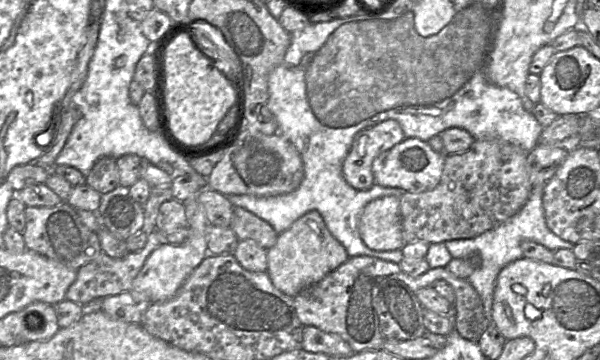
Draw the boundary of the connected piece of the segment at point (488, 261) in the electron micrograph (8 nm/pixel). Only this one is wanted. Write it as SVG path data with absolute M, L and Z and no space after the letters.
M546 183L533 186L531 194L525 205L512 217L497 227L469 239L456 239L444 242L452 258L464 258L470 254L478 253L482 258L481 265L467 278L469 283L479 294L484 308L488 325L492 322L492 303L497 276L501 269L517 259L523 258L520 244L524 240L541 244L551 251L557 249L574 248L573 243L565 241L555 235L547 226L543 209L543 191Z

